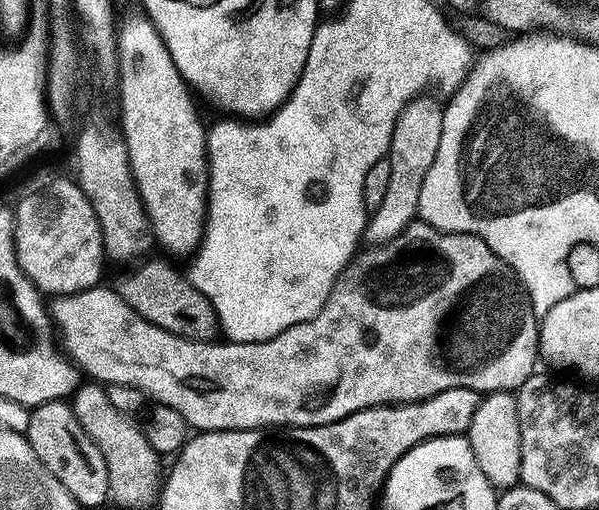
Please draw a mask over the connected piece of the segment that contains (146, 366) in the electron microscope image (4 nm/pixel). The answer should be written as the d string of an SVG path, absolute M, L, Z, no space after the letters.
M419 219L406 226L398 236L390 239L386 244L374 245L357 252L356 256L348 262L347 269L336 280L335 287L330 291L318 315L314 315L308 321L294 323L294 327L286 327L286 331L265 341L230 341L227 339L191 341L142 319L138 311L134 311L122 300L115 288L104 288L97 287L81 293L60 295L53 300L56 301L53 305L51 302L50 316L54 322L55 332L58 334L59 344L68 360L87 376L89 373L92 376L89 378L93 382L103 383L105 386L122 384L136 388L151 400L153 397L153 402L173 408L196 431L329 425L375 405L405 405L411 401L430 399L438 395L438 391L450 391L450 387L470 387L481 395L515 391L522 387L522 383L526 383L526 379L530 379L532 374L537 372L536 357L538 361L538 354L542 349L538 315L533 311L532 302L528 300L528 290L515 270L482 239L469 233L447 233Z

